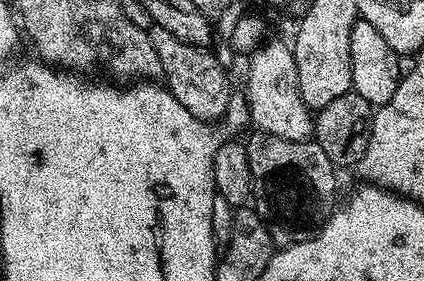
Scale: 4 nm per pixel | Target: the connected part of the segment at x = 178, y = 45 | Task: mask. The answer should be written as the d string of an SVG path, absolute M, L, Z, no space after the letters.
M151 26L149 32L156 57L160 57L165 86L174 94L176 101L180 101L180 105L184 105L192 117L203 119L205 123L213 124L214 119L221 120L230 104L232 88L213 50L180 41L180 37L172 37L172 33L163 27Z

